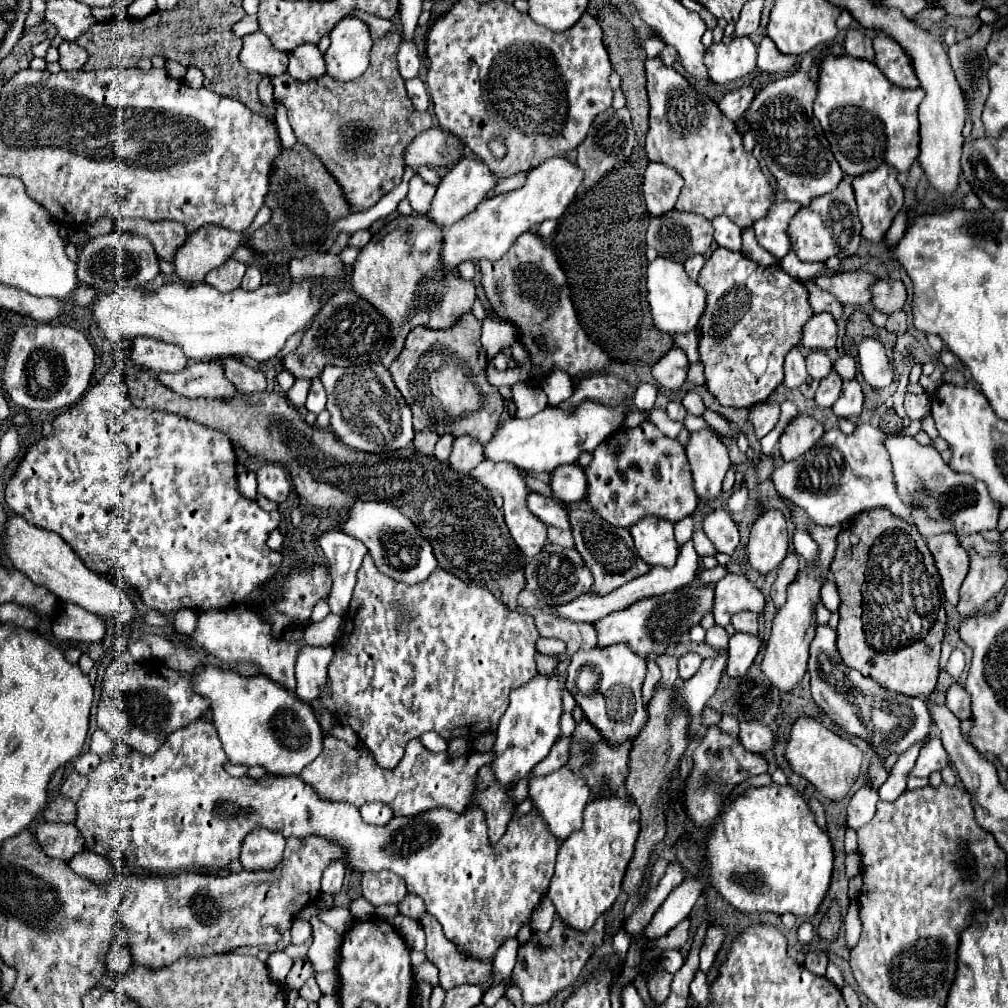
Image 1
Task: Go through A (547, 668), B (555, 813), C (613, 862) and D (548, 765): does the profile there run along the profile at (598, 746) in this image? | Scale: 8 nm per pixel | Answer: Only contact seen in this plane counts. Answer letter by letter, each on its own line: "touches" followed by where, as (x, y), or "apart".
A: apart
B: touches (581, 777)
C: touches (611, 795)
D: touches (569, 750)

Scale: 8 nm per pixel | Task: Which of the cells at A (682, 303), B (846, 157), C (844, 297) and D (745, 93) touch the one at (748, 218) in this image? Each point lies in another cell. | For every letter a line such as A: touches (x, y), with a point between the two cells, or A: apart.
A: apart
B: apart
C: apart
D: touches (723, 113)

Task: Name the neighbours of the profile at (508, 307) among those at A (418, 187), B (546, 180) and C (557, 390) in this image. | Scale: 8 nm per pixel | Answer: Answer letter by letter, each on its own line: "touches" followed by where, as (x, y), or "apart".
A: apart
B: touches (507, 250)
C: touches (558, 370)

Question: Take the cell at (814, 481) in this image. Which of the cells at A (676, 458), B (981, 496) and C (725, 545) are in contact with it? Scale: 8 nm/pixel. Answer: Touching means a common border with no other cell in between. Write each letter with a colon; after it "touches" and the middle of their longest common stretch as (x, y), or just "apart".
A: apart
B: touches (892, 471)
C: apart

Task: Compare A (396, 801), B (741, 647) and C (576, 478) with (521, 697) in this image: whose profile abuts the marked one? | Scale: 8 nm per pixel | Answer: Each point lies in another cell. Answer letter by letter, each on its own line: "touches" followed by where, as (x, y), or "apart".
A: touches (492, 757)
B: apart
C: apart

